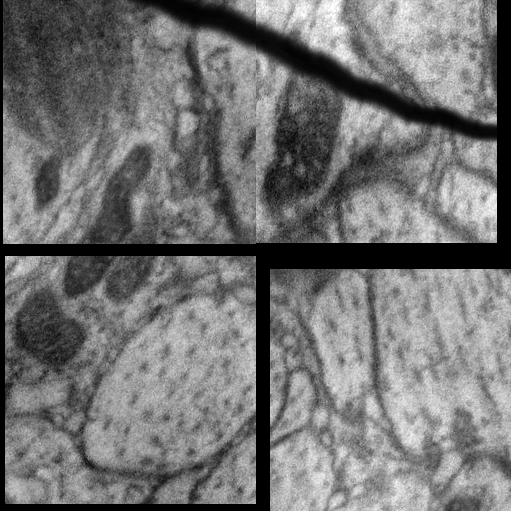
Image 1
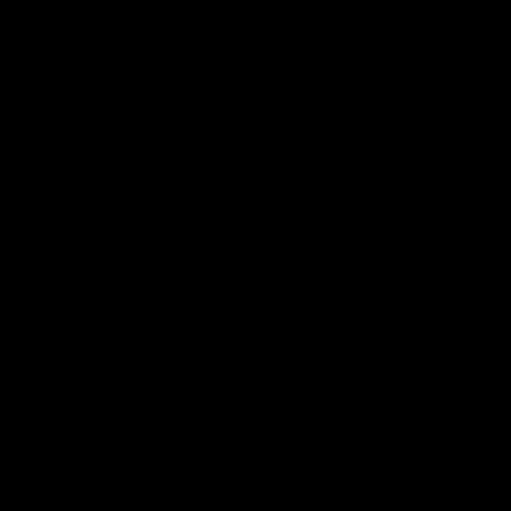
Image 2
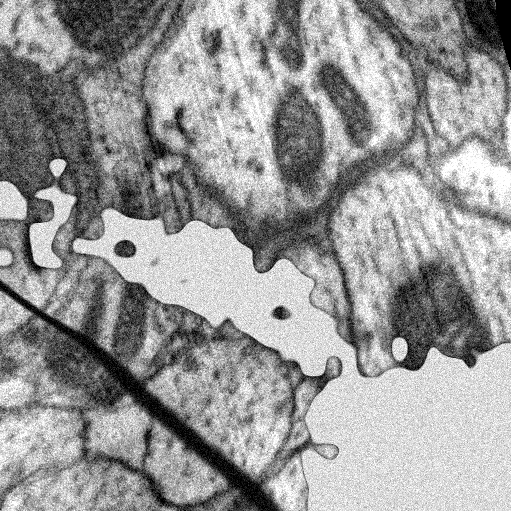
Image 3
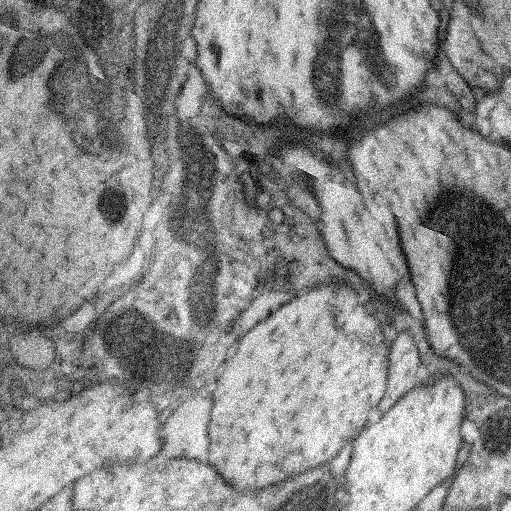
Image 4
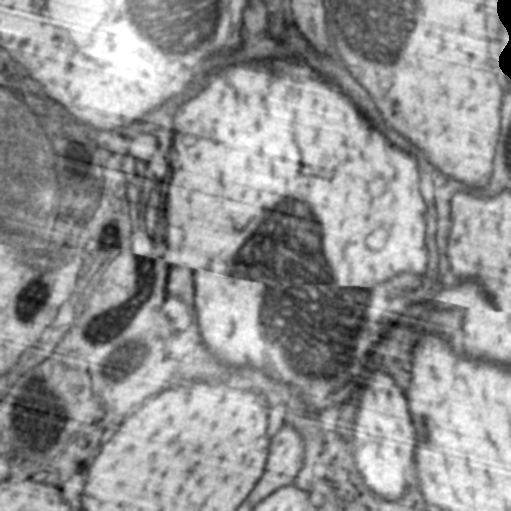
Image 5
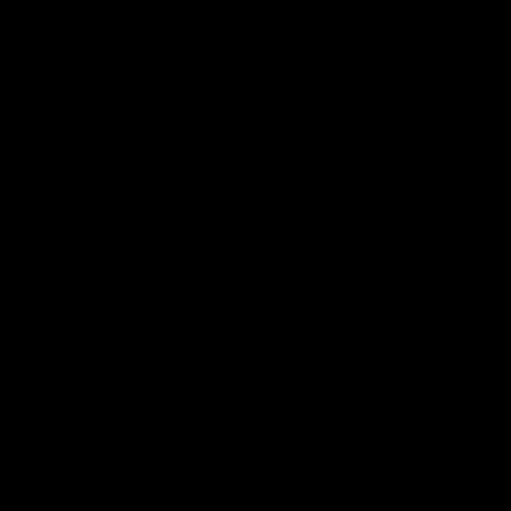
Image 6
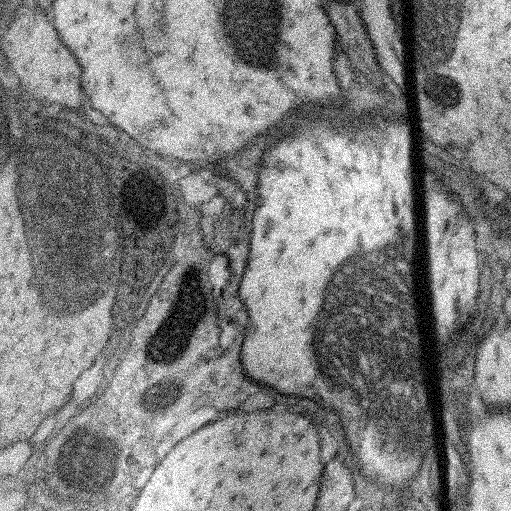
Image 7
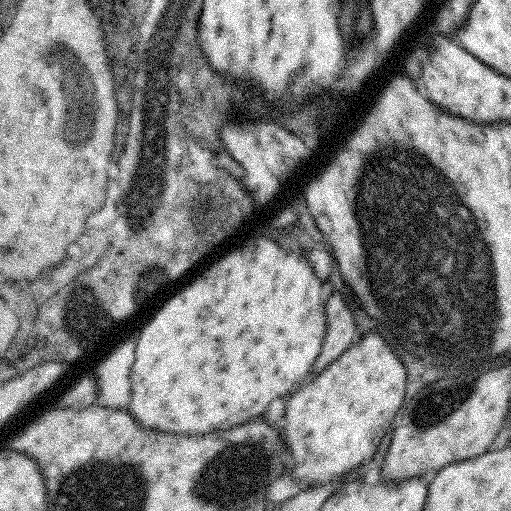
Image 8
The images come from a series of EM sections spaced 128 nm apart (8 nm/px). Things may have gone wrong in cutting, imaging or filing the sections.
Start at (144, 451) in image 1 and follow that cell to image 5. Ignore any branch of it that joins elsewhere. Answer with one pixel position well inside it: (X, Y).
(184, 464)

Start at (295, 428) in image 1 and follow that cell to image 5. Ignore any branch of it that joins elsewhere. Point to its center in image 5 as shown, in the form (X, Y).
(288, 450)

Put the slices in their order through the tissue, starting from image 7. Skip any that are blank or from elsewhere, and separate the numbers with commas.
7, 5, 1, 3, 4, 8

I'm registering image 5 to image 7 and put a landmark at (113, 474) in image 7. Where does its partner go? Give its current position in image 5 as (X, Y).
(58, 455)

